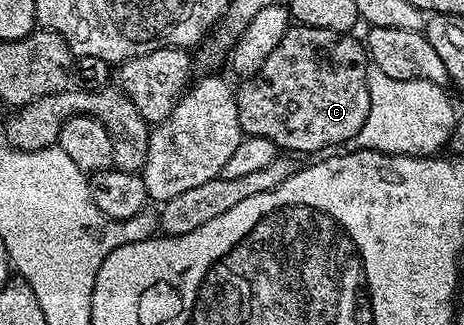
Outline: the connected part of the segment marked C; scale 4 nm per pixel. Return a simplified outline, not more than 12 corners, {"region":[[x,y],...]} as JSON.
{"region":[[289,27],[235,89],[241,133],[288,154],[352,142],[365,45]]}

